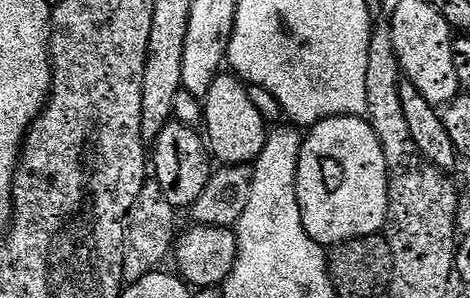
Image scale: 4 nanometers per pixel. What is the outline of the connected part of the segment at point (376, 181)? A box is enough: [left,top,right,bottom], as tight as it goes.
[296,114,390,248]

